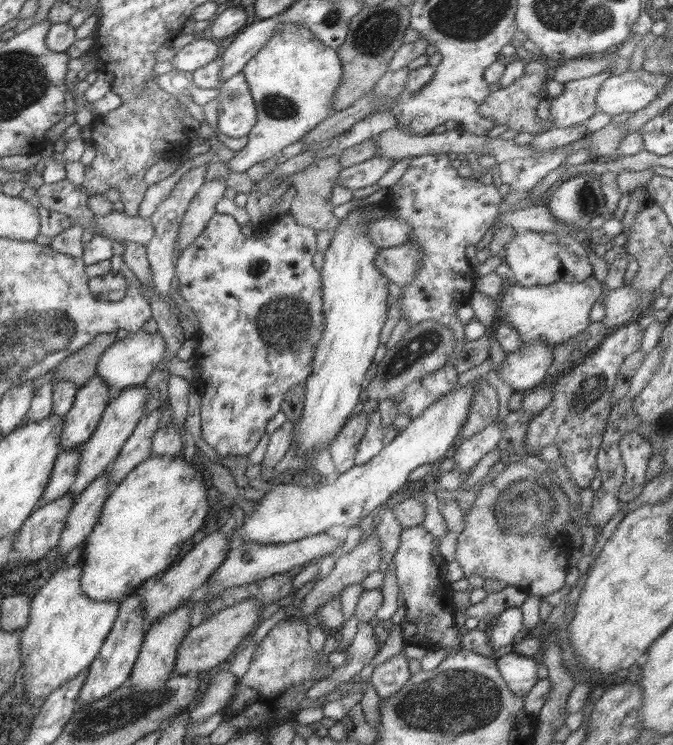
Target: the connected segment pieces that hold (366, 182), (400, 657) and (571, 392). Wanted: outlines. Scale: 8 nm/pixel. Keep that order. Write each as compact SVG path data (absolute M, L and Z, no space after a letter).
M375 156L360 164L343 168L339 172L335 184L343 186L343 188L349 188L351 191L375 185L392 165L388 159Z
M401 652L374 666L370 682L381 702L395 695L395 691L399 691L399 688L411 678L407 660L405 654Z
M637 320L621 324L610 331L609 334L583 359L581 364L575 365L569 372L561 377L557 377L548 381L551 395L551 402L534 414L529 423L527 423L527 431L525 431L525 454L538 456L538 451L544 446L556 446L559 450L559 464L561 464L569 473L570 480L577 484L579 488L587 488L597 472L596 454L602 441L602 434L607 424L610 414L609 395L613 389L616 372L619 365L627 355L635 350L640 350L641 337L643 337L643 329L637 324Z

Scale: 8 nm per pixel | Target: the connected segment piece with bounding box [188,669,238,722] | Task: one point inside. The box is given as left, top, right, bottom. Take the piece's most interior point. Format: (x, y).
(219, 689)

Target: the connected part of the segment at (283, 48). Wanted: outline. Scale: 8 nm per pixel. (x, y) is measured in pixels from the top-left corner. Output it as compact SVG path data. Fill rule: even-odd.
M283 23L275 27L273 35L265 41L241 69L256 109L256 122L247 136L247 144L226 163L229 173L245 173L253 164L263 160L276 160L282 156L281 150L287 145L300 141L321 120L330 116L330 101L339 79L341 62L336 49L325 46L307 27L293 23Z

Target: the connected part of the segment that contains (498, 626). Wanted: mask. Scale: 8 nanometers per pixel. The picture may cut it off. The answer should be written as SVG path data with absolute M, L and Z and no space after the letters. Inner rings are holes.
M508 607L496 618L496 624L489 630L488 644L493 651L505 651L523 633L521 610L519 607Z

